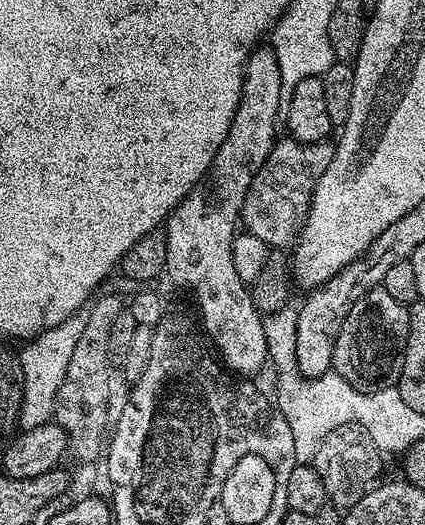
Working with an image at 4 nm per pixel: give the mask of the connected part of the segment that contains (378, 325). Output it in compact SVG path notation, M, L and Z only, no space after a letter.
M383 288L371 289L345 319L333 347L331 369L358 389L390 389L396 384L403 366L403 352L409 335L409 309Z

